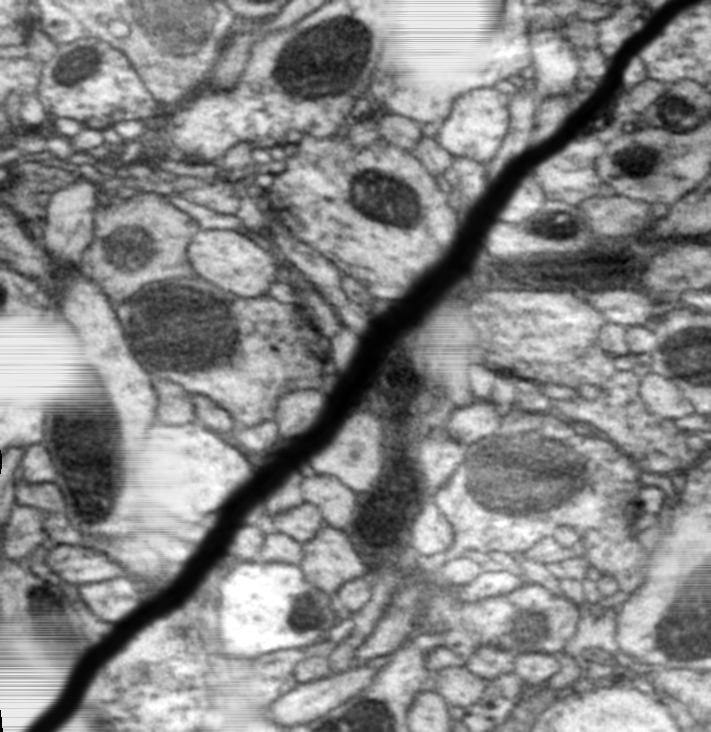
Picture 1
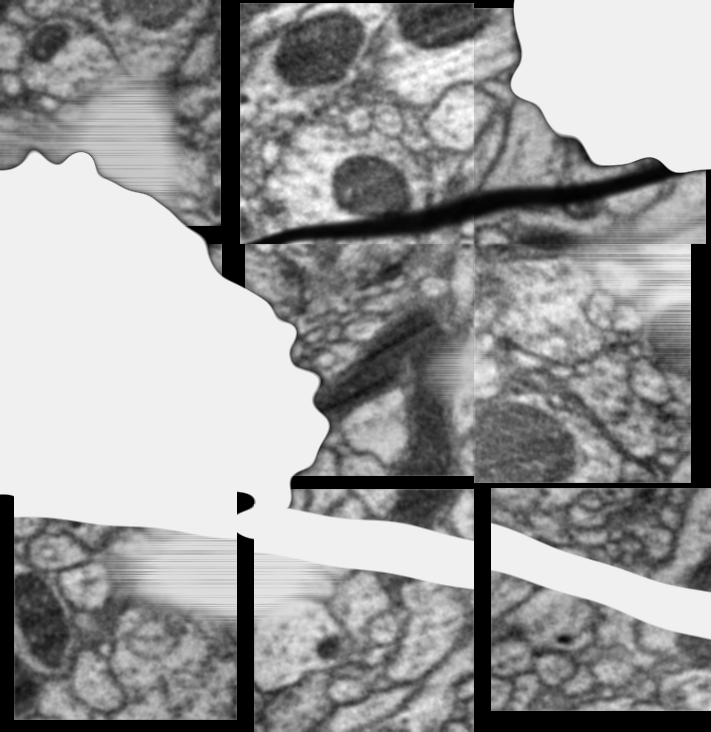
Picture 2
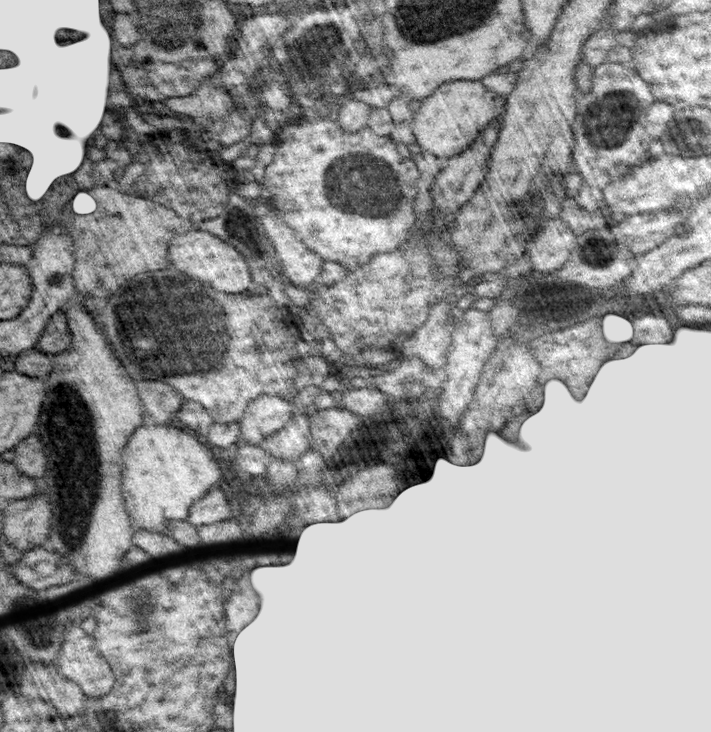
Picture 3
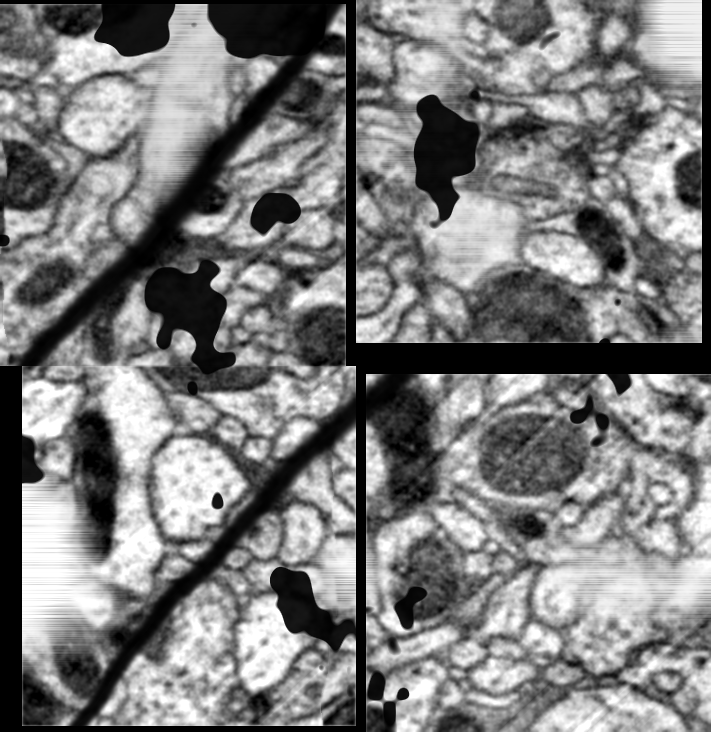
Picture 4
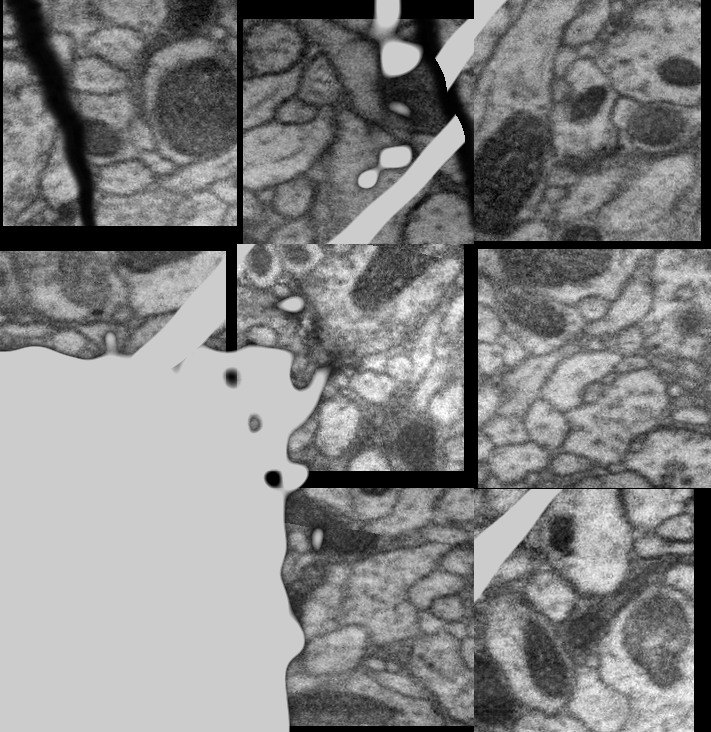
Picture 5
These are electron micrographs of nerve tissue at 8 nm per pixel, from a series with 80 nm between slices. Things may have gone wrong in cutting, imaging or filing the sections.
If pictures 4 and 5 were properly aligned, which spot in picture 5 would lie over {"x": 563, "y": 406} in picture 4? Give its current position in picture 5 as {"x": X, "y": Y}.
{"x": 375, "y": 686}

